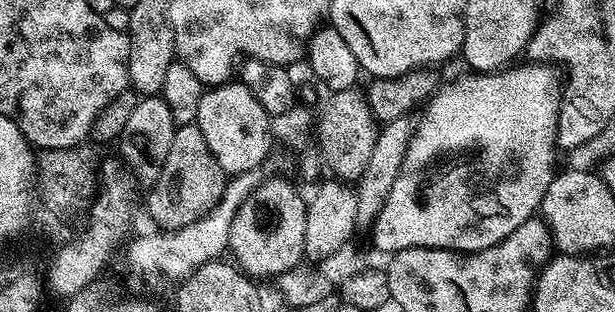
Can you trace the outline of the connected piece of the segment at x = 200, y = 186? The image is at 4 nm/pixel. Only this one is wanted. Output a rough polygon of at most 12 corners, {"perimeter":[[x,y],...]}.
{"perimeter":[[197,122],[175,126],[144,207],[161,230],[210,212],[228,176]]}

